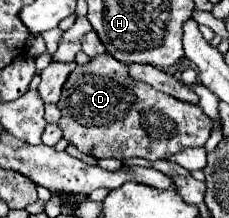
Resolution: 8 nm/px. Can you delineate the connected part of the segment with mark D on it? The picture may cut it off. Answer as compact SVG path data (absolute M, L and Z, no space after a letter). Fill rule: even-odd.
M108 54L96 56L88 64L74 68L74 72L68 76L62 88L58 108L62 112L62 120L58 122L58 126L62 128L64 138L70 144L74 144L80 152L90 154L98 160L100 158L118 158L118 160L146 158L154 162L154 160L178 154L184 148L204 146L204 142L210 138L210 126L212 126L212 120L202 112L198 104L182 102L170 94L154 90L152 86L144 82L126 80L126 66L110 58Z

